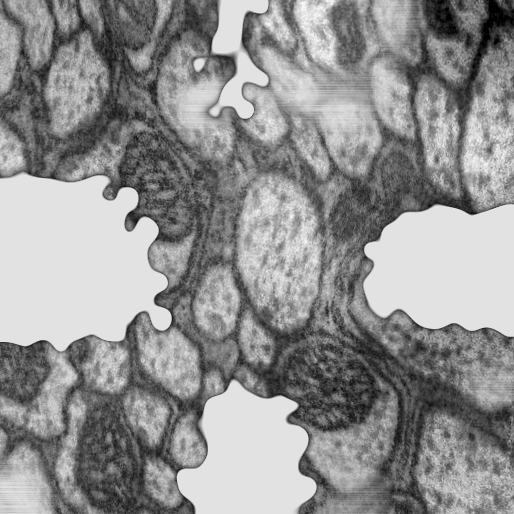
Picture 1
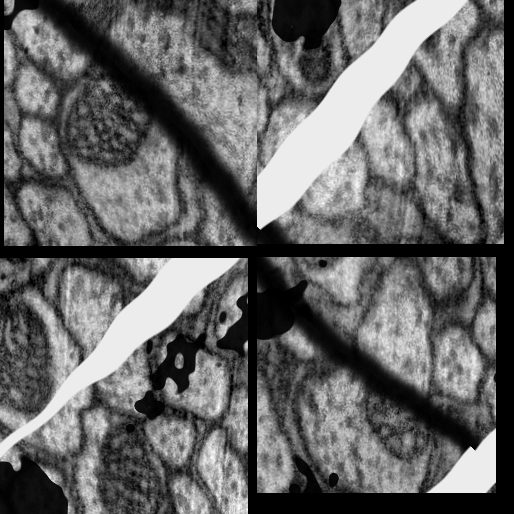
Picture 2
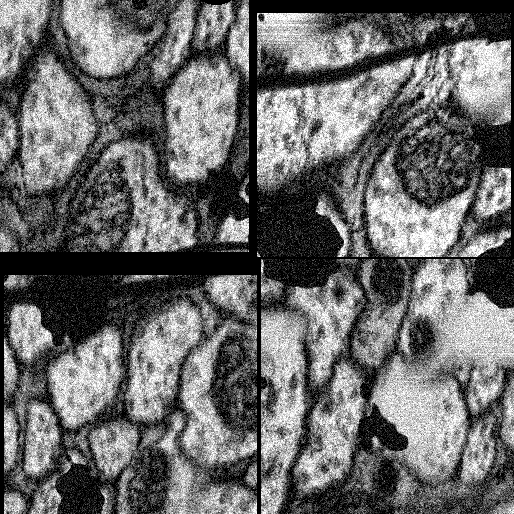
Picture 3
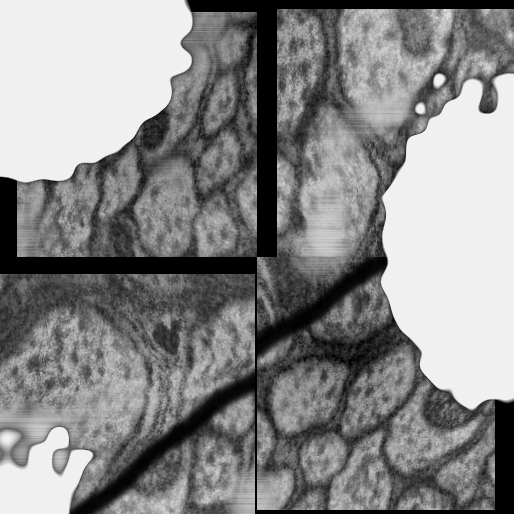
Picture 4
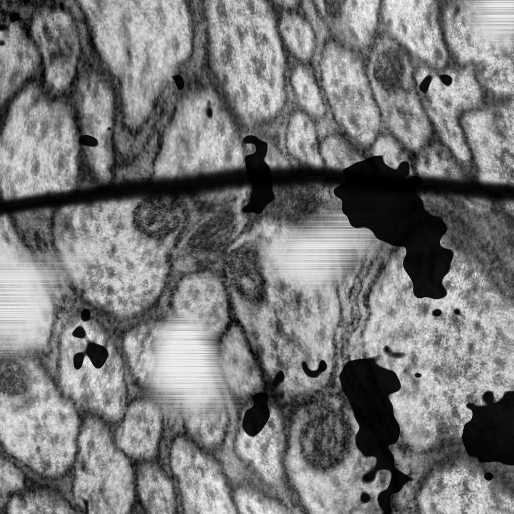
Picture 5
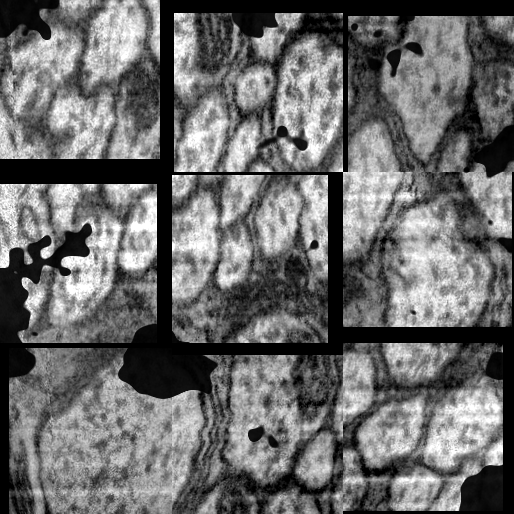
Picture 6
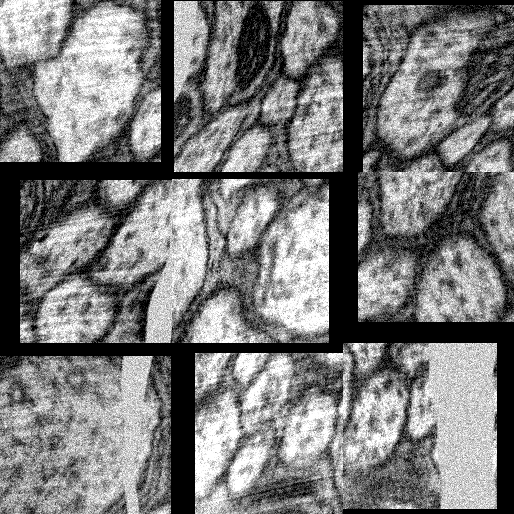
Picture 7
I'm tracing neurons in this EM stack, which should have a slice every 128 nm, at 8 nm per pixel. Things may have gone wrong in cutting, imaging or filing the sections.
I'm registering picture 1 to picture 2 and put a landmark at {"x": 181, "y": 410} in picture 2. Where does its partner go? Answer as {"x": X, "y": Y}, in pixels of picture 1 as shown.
{"x": 151, "y": 396}

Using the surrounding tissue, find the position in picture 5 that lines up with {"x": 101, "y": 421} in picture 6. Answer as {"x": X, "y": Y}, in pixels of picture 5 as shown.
{"x": 469, "y": 334}

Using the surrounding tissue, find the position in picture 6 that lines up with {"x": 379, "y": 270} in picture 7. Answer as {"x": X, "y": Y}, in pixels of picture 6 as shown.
{"x": 392, "y": 426}

